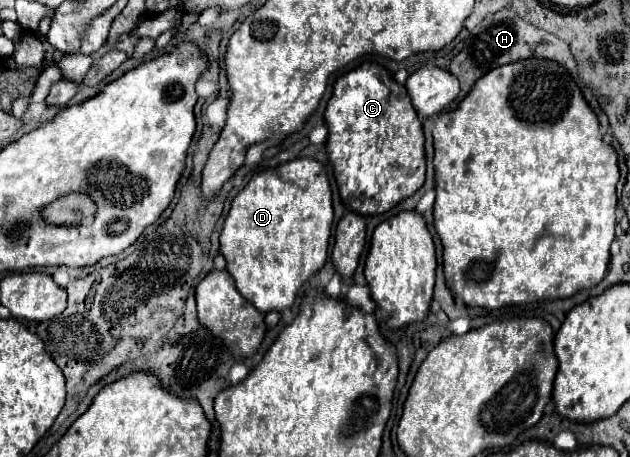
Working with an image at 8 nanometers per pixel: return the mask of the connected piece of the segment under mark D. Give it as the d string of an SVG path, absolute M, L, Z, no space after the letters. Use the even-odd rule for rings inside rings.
M295 158L277 166L275 170L261 172L233 198L231 210L225 218L221 232L221 254L227 260L227 272L233 276L239 294L251 302L259 312L283 312L291 308L301 286L325 264L329 236L333 224L331 186L325 168L313 158Z

